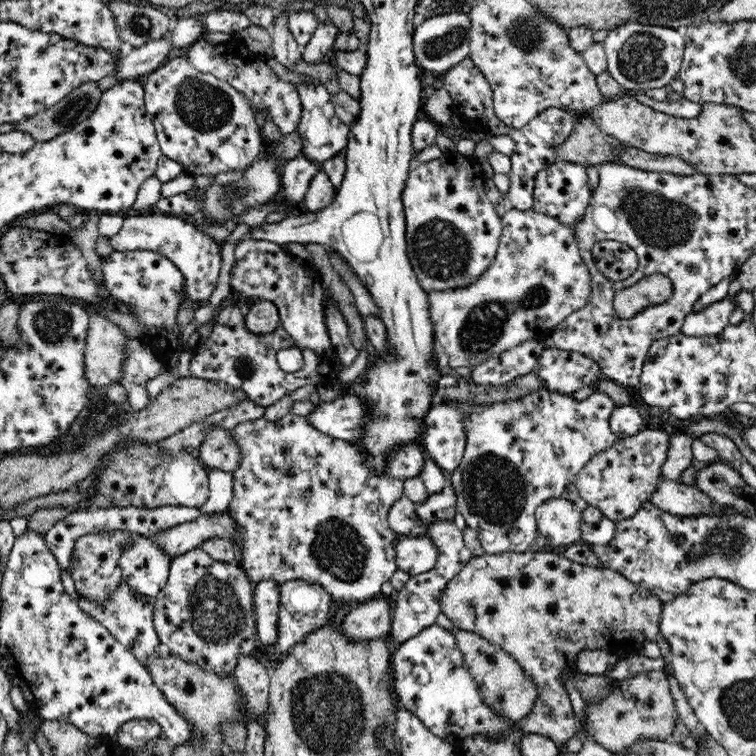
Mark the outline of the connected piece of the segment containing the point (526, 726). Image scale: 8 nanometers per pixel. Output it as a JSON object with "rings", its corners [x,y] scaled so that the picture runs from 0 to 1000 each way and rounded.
{"rings":[[[708,725],[692,733],[626,735],[606,762],[593,770],[582,798],[585,811],[598,820],[602,832],[627,836],[672,862],[712,903],[716,923],[704,942],[684,955],[684,962],[696,970],[721,974],[734,983],[746,983],[762,972],[765,964],[759,937],[743,907],[745,884],[754,882],[761,894],[765,890],[761,868],[771,857],[799,858],[817,870],[844,865],[854,849],[862,849],[870,841],[877,796],[816,755],[770,749],[743,737],[739,728]]]}

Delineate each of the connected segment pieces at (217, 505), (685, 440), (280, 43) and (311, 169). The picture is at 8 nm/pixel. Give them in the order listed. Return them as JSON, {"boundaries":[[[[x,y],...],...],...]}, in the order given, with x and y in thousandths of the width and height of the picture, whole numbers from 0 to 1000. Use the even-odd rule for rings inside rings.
{"boundaries":[[[[275,622],[278,657],[267,676],[298,677],[310,657],[311,635],[306,624]]],[[[898,573],[886,577],[881,608],[876,614],[876,628],[884,634],[898,635],[899,624],[910,616],[918,616],[915,581],[911,574]]],[[[373,19],[364,28],[362,37],[358,40],[360,61],[365,82],[373,85],[381,95],[389,95],[392,85],[397,85],[397,79],[401,78],[401,67],[381,38],[381,22],[381,19]]],[[[401,205],[376,214],[368,257],[377,265],[380,275],[401,265],[418,226],[417,217]]]]}

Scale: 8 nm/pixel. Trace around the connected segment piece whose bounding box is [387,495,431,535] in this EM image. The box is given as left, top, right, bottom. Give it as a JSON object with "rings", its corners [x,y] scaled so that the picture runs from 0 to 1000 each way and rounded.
{"rings":[[[536,655],[529,656],[515,672],[512,683],[516,697],[524,705],[534,708],[557,708],[569,704],[569,696],[557,693],[552,687],[552,679],[546,664]]]}

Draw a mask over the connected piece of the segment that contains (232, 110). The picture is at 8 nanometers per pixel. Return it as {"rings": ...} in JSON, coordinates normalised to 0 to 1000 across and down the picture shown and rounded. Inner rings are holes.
{"rings":[[[234,75],[217,82],[200,95],[189,114],[194,152],[205,167],[214,204],[242,220],[242,228],[259,233],[286,235],[294,228],[325,228],[347,202],[352,189],[341,176],[339,156],[325,130],[300,110],[294,110],[279,98],[262,95],[249,78]]]}

